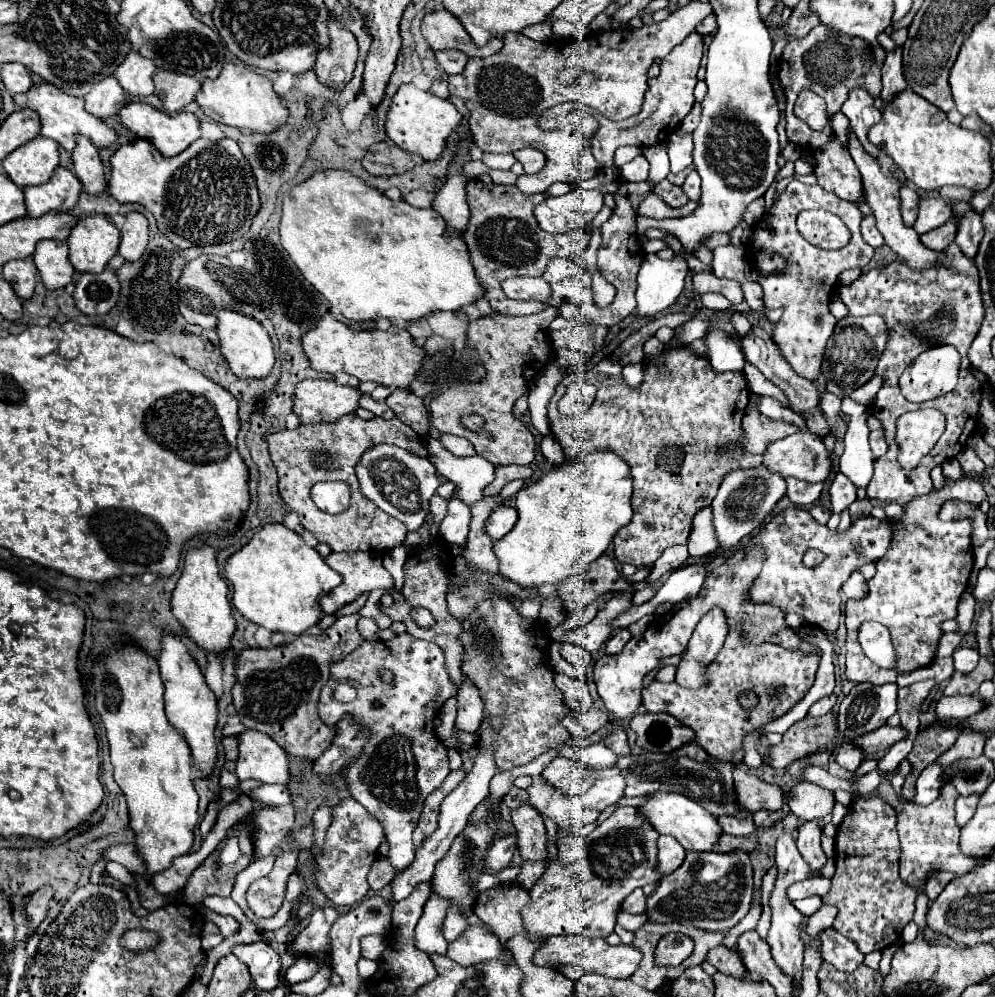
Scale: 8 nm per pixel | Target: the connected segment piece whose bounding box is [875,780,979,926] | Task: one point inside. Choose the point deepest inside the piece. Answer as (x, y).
(929, 835)

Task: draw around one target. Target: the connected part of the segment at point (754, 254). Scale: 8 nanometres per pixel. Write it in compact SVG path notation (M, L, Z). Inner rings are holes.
M791 180L787 190L779 194L773 202L771 210L765 216L765 222L777 230L775 236L769 236L769 226L753 226L749 242L745 244L747 254L751 254L751 264L759 272L759 284L763 288L763 302L769 310L785 308L781 320L773 328L773 340L777 342L781 354L789 360L793 370L799 376L815 380L819 376L819 368L823 362L823 352L833 328L837 324L835 316L829 312L829 302L835 298L839 288L839 274L849 268L865 268L875 250L861 238L859 224L861 212L855 204L837 198L833 192L825 192L817 184L803 184L799 180ZM805 208L823 208L831 214L837 214L845 222L851 232L851 242L841 250L821 250L809 246L809 242L797 230L797 214ZM781 270L781 280L769 280L769 276Z

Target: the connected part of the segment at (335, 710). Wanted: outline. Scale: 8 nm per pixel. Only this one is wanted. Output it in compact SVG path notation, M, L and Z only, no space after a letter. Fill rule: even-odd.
M407 632L397 634L387 646L381 640L365 640L357 652L333 664L329 684L325 684L321 692L319 716L325 724L333 726L343 714L351 712L373 732L365 752L355 764L345 768L343 778L347 780L351 796L383 826L389 842L389 862L395 874L413 864L415 848L411 834L425 798L437 790L451 772L447 750L433 732L433 718L455 694L457 686L449 678L443 650ZM385 670L393 672L391 684L381 680L381 672ZM373 702L379 702L379 706Z

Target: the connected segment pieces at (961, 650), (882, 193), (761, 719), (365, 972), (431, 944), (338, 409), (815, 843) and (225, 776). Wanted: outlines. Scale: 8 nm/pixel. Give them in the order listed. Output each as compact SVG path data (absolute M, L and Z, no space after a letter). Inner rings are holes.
M959 647L953 654L953 660L955 660L955 670L971 672L971 670L975 670L975 666L979 662L979 652L975 648Z
M849 128L849 138L847 138L847 148L849 148L849 154L851 158L855 160L855 166L859 168L861 172L861 178L863 178L863 196L865 196L865 202L869 204L869 208L873 210L873 216L875 216L875 222L877 222L877 228L879 232L883 234L885 238L885 244L897 252L909 266L913 268L927 268L935 262L937 258L937 252L925 248L919 240L919 234L913 230L913 228L905 228L903 220L901 220L901 214L897 210L897 190L901 188L899 182L897 182L897 176L887 176L881 172L881 166L877 162L877 158L873 158L857 140L857 136L853 134L853 130Z
M731 628L727 640L717 658L707 666L707 682L699 688L683 688L677 682L651 680L649 688L643 690L643 706L651 714L667 712L681 724L695 732L697 744L713 758L735 762L743 760L741 738L743 734L765 726L767 722L787 714L813 686L815 672L819 668L823 652L803 654L801 650L787 650L773 642L753 642L737 628ZM753 690L759 696L759 706L745 712L737 704L737 692Z
M360 958L357 963L358 975L361 980L369 980L372 975L376 973L379 968L377 960L370 960L367 958Z
M431 891L423 914L415 927L414 940L418 949L423 952L437 952L437 954L447 952L447 940L441 934L441 928L443 928L447 908L451 906L453 906L451 900L441 898Z
M303 380L293 392L293 412L301 424L333 422L343 414L359 408L361 392L351 386L341 386L329 380Z
M819 820L805 822L797 828L797 848L805 856L809 866L813 868L813 874L817 874L819 868L825 864L825 854L821 850L821 842L819 842L821 834L823 834L823 830L821 830Z
M221 770L221 774L219 774L219 786L221 788L233 788L233 790L237 790L241 794L237 784L239 784L239 780L235 778L235 774L231 774L229 770Z

